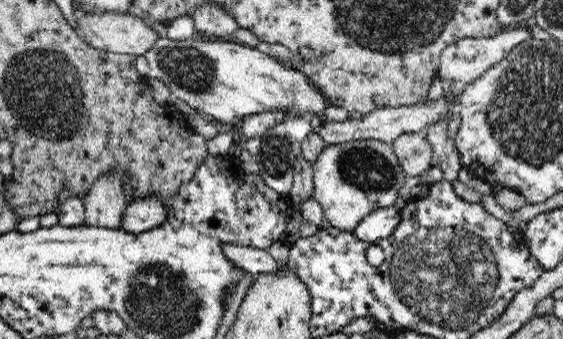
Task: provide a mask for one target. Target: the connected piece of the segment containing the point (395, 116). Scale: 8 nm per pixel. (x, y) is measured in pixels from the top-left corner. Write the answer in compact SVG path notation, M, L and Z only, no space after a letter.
M445 97L439 102L427 102L412 107L384 108L372 111L359 119L347 121L333 121L326 114L311 116L312 132L323 139L326 145L339 145L346 141L379 140L391 143L403 132L424 132L429 122L437 123L441 116L451 117L457 108L453 104L447 104Z

